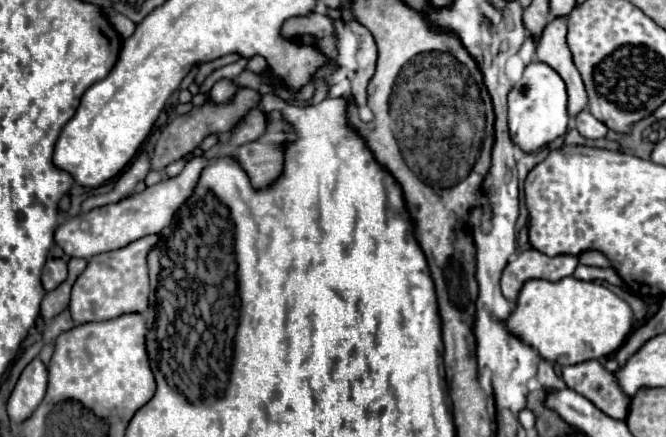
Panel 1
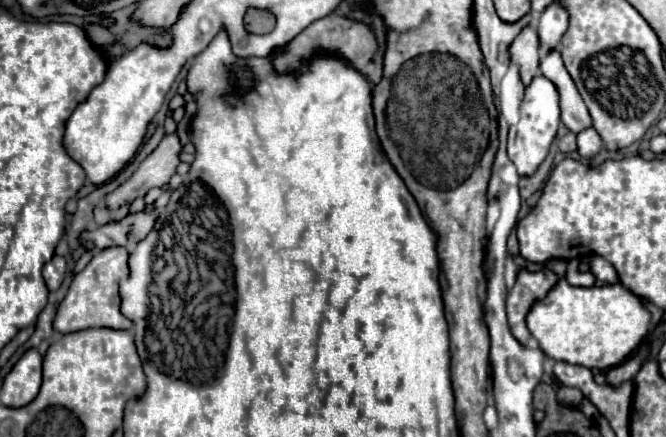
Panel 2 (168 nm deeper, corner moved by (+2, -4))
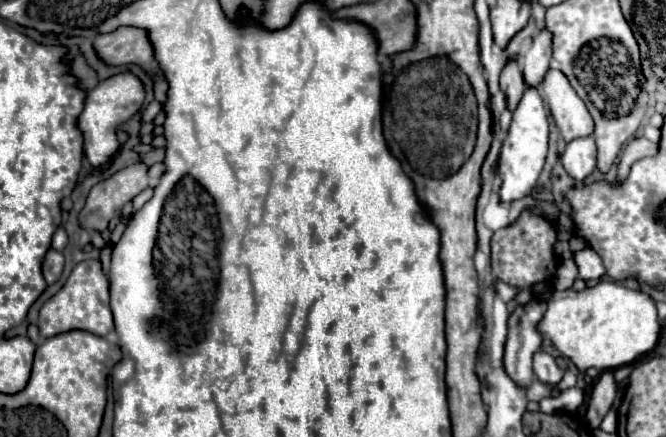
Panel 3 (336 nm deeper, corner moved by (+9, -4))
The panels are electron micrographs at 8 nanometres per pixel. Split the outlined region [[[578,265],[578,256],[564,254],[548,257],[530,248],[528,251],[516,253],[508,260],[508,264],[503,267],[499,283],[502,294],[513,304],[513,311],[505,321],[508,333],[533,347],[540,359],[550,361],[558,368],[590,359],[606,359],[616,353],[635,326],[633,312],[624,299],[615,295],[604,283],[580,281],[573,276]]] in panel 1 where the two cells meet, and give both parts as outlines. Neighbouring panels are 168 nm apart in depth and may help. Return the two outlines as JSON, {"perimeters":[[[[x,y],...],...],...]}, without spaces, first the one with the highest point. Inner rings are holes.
{"perimeters":[[[[530,248],[528,251],[516,253],[508,260],[508,264],[503,267],[499,287],[504,297],[514,304],[526,280],[560,280],[563,277],[573,276],[578,265],[578,256],[564,254],[548,257]]],[[[574,276],[555,281],[530,279],[523,283],[505,325],[513,337],[533,347],[540,359],[550,361],[558,368],[564,368],[590,359],[604,360],[615,354],[635,326],[632,314],[629,304],[610,291],[604,283],[580,281]]]]}

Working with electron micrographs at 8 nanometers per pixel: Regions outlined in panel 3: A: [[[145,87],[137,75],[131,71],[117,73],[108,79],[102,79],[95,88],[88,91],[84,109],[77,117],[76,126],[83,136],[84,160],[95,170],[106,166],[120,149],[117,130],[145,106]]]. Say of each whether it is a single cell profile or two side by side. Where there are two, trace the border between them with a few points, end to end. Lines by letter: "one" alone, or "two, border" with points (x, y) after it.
A: one

